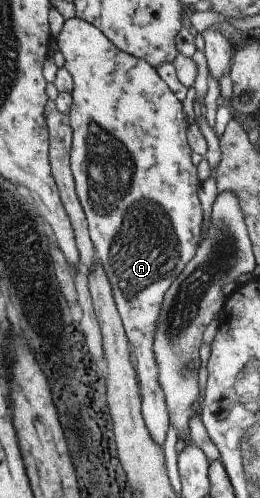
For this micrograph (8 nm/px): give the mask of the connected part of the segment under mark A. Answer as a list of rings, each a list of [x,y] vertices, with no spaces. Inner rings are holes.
[[[77,16],[67,19],[57,41],[58,51],[65,58],[64,67],[74,82],[68,116],[72,128],[70,169],[76,193],[87,218],[97,257],[110,282],[136,364],[142,416],[153,442],[163,446],[170,420],[165,394],[157,380],[159,370],[153,354],[155,322],[165,292],[195,256],[204,221],[198,197],[202,182],[197,177],[197,168],[191,160],[193,151],[187,142],[190,125],[183,116],[182,100],[175,97],[157,70],[147,60],[119,50],[91,23]]]

